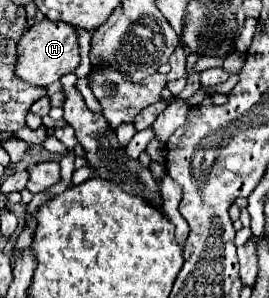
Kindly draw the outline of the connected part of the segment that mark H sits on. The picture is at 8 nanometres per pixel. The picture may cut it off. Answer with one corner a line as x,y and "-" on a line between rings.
43,20
39,24
33,24
21,38
19,46
17,46
17,54
19,54
19,66
17,72
19,78
23,78
25,82
33,84
33,86
49,86
57,80
61,80
61,76
75,72
75,68
81,62
79,56
79,42
77,42
77,28
65,22
53,22
53,20

